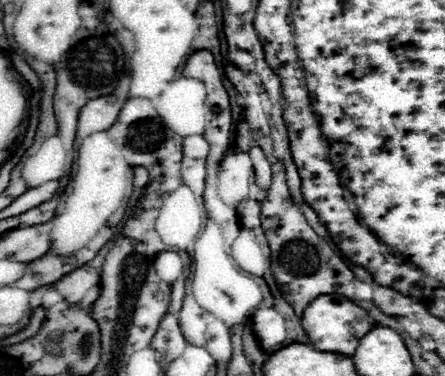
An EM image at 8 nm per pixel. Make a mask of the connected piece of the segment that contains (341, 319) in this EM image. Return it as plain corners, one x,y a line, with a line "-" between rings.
328,294
328,296
318,296
312,304
308,304
308,308
304,310
304,316
302,316
302,326
316,350
352,356
356,352
360,338
372,330
374,322
372,322
370,314
364,308
360,308
358,304
354,304
352,300
348,300
340,294

